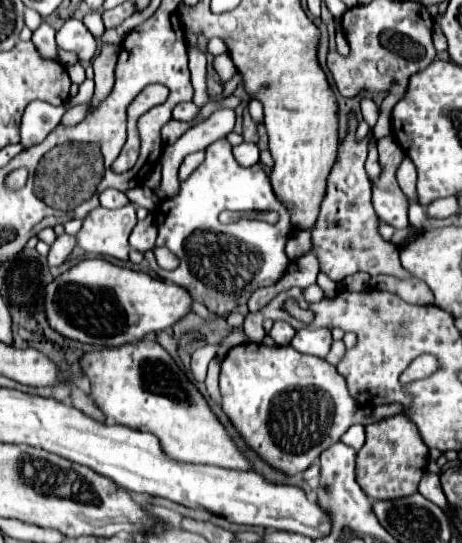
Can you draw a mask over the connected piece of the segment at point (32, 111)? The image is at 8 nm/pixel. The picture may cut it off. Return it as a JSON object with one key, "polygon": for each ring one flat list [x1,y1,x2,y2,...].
{"polygon":[[33,101,31,105,27,105,21,121,21,143,25,147,39,145,51,133,45,129,55,129,66,111,64,104,53,106,46,102]]}

